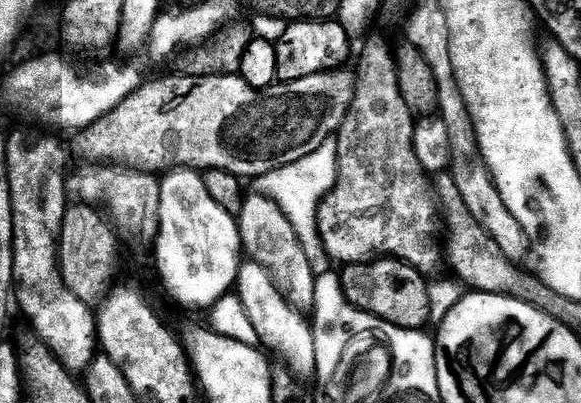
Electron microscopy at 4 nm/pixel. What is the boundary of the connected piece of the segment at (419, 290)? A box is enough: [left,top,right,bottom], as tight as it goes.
[339,258,432,329]

